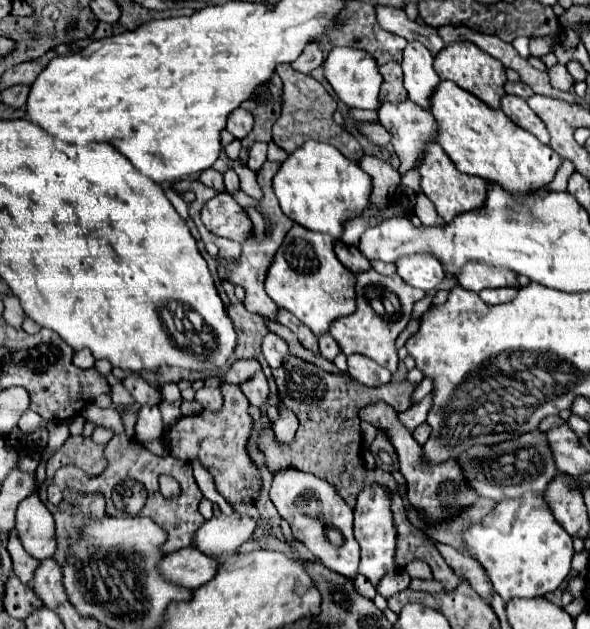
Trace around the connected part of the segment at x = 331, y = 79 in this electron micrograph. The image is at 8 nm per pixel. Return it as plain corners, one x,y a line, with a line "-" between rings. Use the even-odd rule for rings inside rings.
333,48
323,62
325,78
333,86
337,98
345,102
349,108
361,108
361,110
377,110
381,106
379,102
379,86
383,82
377,62
371,54
357,50
357,48

